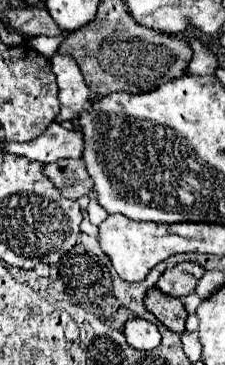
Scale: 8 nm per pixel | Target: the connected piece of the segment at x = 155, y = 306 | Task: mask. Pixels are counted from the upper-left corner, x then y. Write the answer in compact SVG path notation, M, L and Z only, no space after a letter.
M151 289L151 293L147 293L147 309L173 333L185 333L187 311L179 299L163 297L163 293Z

